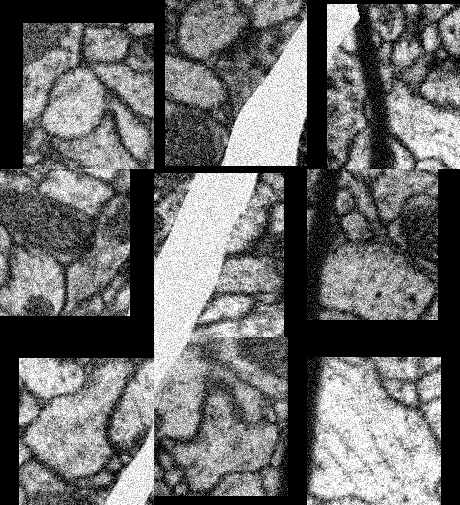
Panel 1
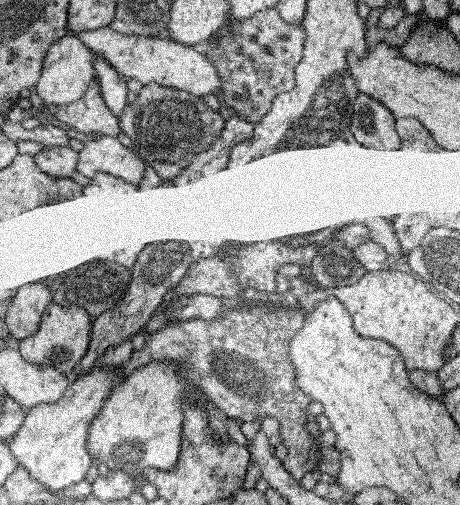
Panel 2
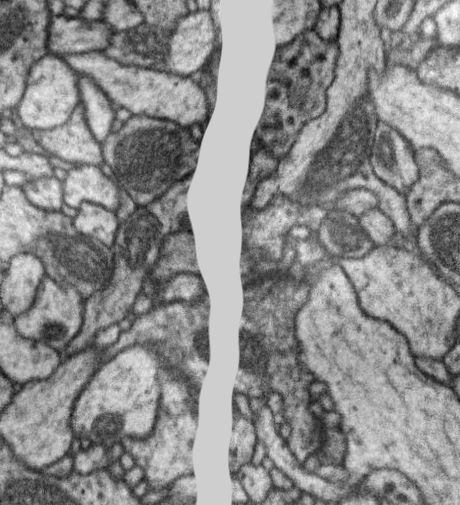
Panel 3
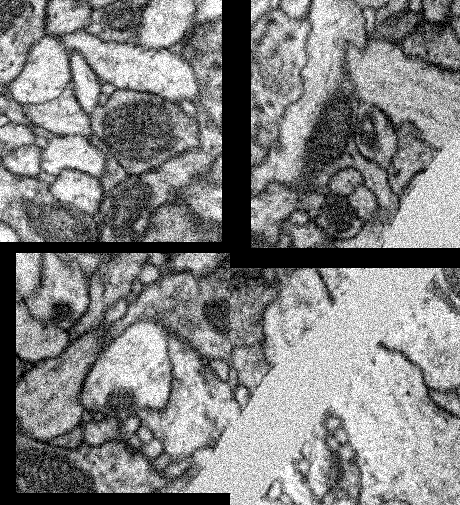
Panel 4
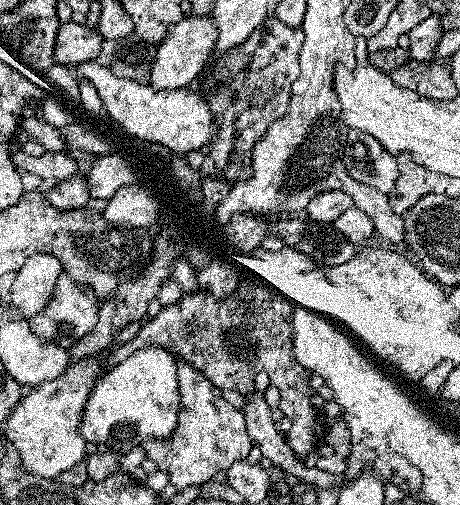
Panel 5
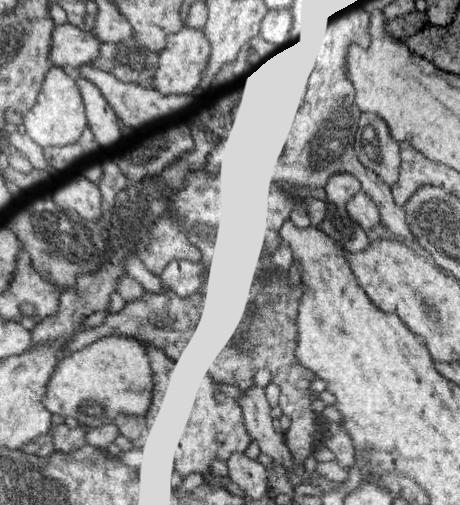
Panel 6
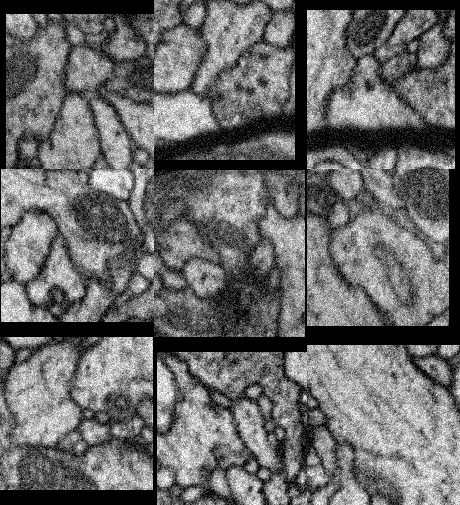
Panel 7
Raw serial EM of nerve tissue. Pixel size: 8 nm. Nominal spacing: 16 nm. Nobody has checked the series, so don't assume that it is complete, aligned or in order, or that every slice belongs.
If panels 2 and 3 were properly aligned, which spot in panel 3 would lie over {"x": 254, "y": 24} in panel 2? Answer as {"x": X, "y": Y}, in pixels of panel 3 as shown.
{"x": 295, "y": 47}

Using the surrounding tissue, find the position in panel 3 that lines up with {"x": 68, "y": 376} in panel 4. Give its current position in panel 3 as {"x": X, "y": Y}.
{"x": 57, "y": 399}

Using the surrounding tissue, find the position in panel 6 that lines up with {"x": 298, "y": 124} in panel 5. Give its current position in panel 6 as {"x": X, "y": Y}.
{"x": 316, "y": 112}

